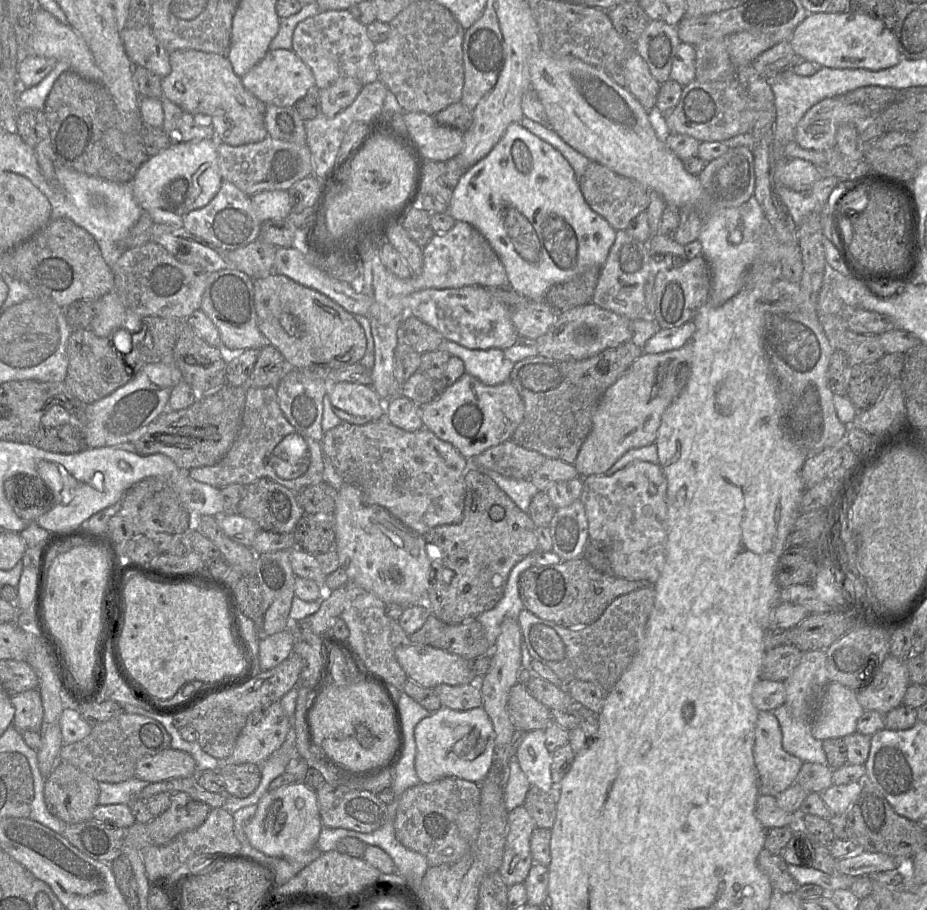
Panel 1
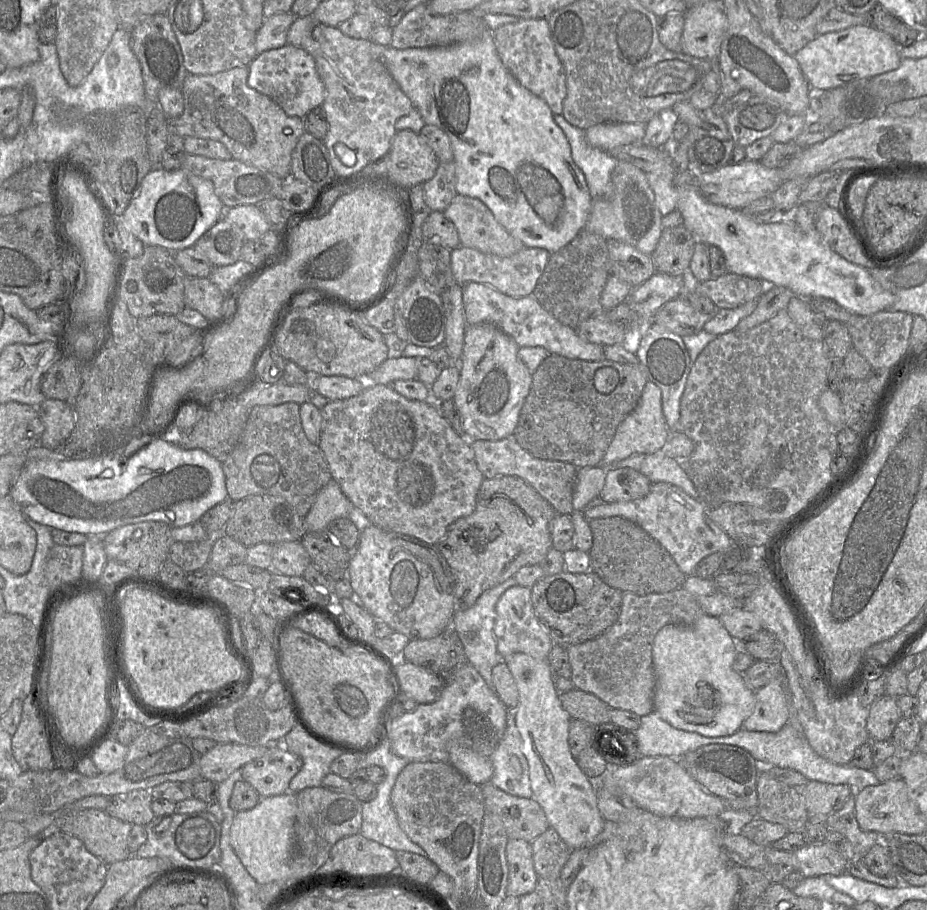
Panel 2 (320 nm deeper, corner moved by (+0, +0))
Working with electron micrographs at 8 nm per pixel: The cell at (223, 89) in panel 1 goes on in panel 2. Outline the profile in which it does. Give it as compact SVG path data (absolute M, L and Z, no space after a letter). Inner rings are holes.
M234 67L209 75L186 76L181 92L184 111L178 118L167 118L167 130L181 137L207 138L221 142L233 159L267 171L283 180L291 178L291 156L299 138L306 132L303 118L288 116L270 97L251 88L248 83L248 67Z

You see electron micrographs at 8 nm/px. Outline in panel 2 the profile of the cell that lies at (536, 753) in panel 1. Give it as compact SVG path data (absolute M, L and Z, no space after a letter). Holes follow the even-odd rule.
M514 653L502 661L508 666L519 692L519 705L514 711L515 725L522 738L522 752L529 764L532 798L546 814L549 826L553 828L571 850L587 846L603 830L605 819L600 813L595 781L589 779L579 767L569 746L569 725L571 717L563 708L560 693L552 678L552 669L546 660L539 660L524 653Z

